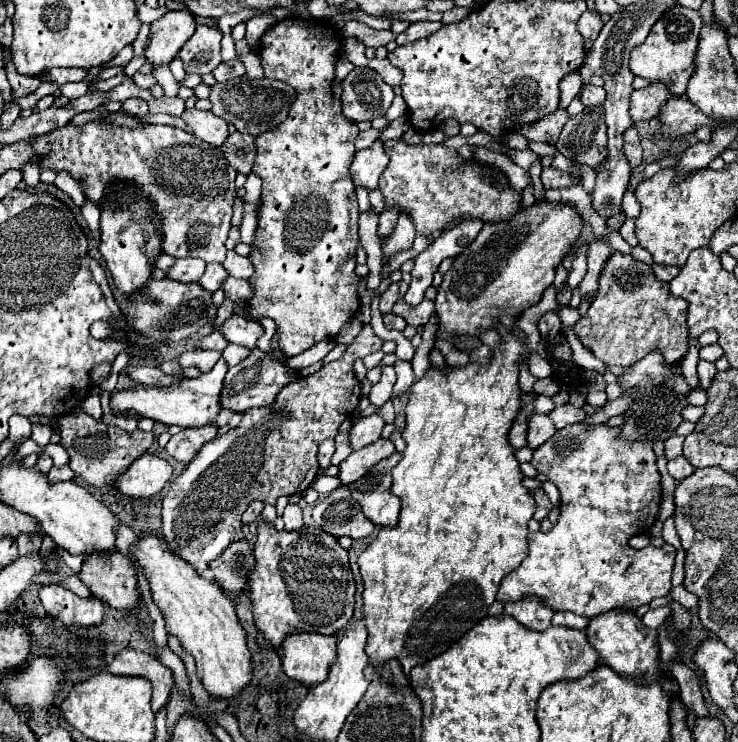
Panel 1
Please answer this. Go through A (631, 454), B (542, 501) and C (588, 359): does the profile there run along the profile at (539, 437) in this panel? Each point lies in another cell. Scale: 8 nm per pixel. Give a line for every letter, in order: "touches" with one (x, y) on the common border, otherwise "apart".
A: touches (546, 440)
B: apart
C: apart

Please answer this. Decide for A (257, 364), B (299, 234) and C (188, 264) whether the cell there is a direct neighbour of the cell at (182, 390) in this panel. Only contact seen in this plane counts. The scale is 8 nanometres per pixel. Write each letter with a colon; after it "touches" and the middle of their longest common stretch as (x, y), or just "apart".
A: touches (222, 388)
B: apart
C: apart

